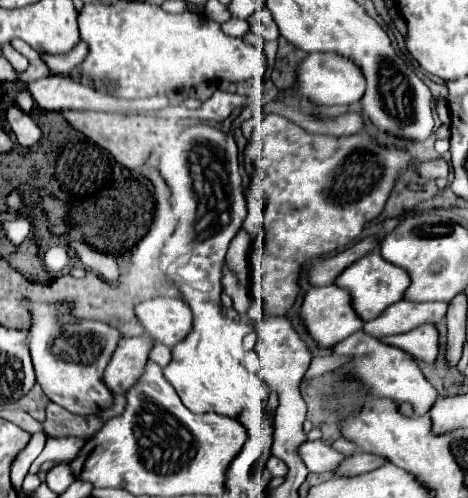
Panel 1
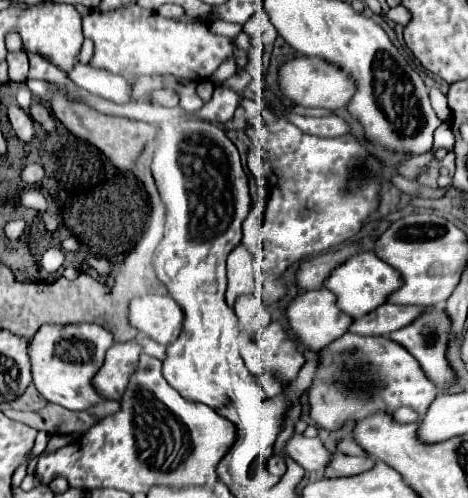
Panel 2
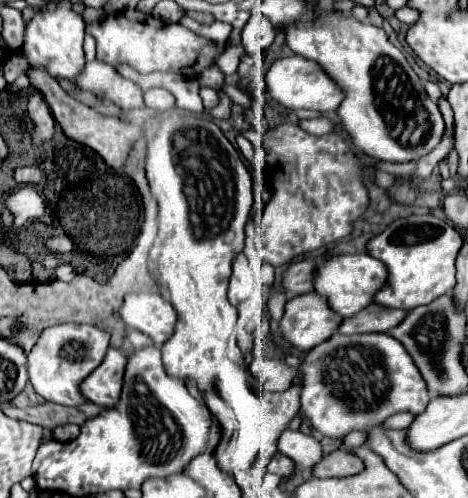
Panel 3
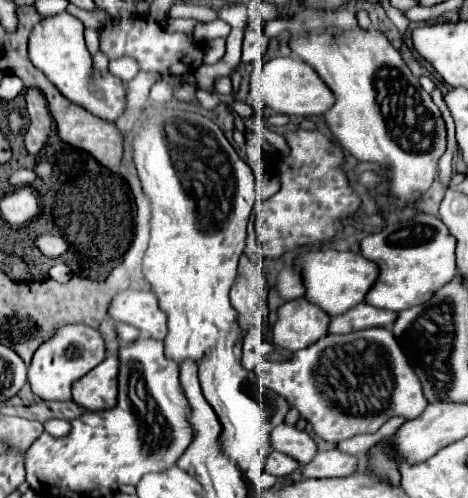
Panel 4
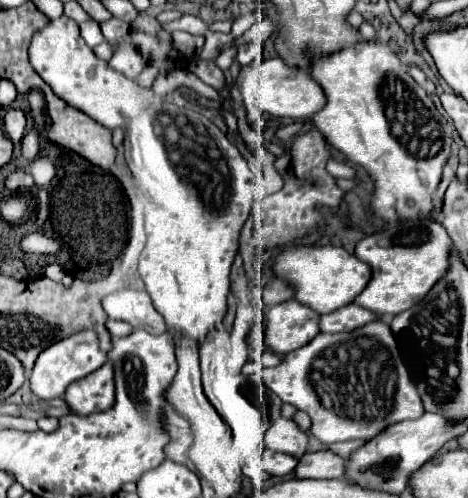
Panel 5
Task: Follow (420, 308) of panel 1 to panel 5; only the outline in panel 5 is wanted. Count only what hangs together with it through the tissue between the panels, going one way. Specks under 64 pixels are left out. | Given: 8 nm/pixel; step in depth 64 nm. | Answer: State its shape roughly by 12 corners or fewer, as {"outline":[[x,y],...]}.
{"outline":[[348,304],[320,316],[320,332],[352,332],[376,316]]}

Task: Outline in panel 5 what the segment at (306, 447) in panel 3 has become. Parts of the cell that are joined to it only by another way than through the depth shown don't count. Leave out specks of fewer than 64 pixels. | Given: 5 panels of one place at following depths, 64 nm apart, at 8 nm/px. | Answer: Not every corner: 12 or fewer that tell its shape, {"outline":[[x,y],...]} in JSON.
{"outline":[[281,416],[266,431],[267,449],[300,458],[308,438]]}

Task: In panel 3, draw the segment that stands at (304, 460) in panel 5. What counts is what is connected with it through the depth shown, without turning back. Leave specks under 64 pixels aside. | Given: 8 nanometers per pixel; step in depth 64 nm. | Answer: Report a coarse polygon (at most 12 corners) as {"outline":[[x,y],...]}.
{"outline":[[348,450],[324,454],[312,468],[316,478],[354,476],[362,460]]}

